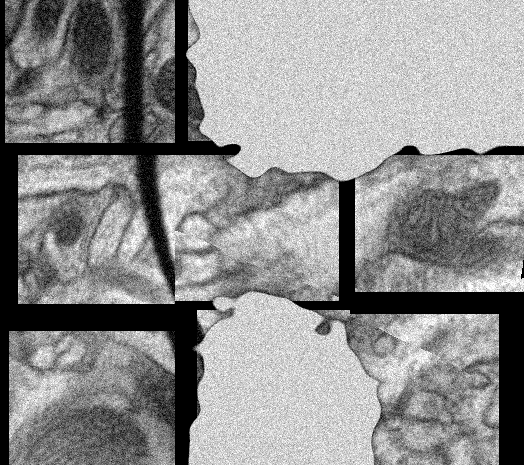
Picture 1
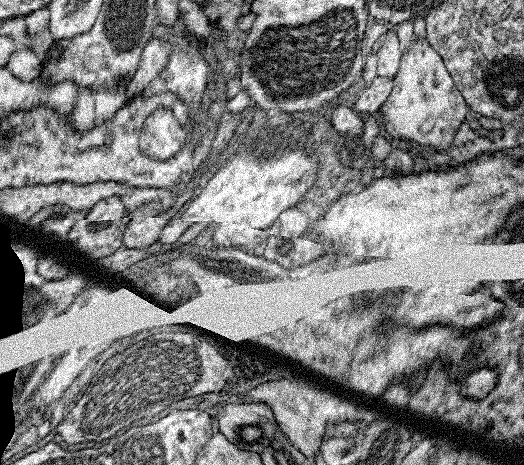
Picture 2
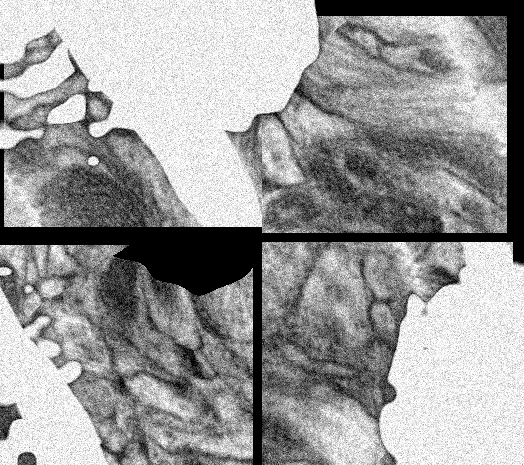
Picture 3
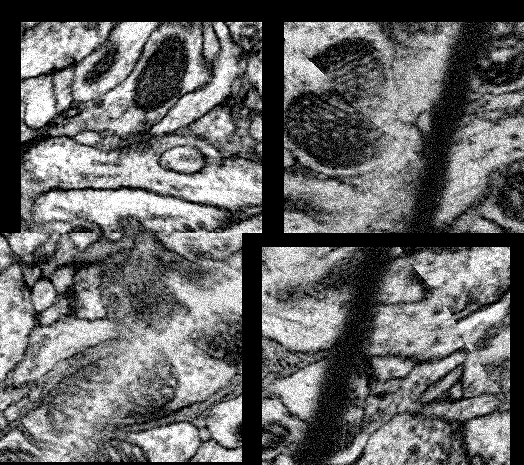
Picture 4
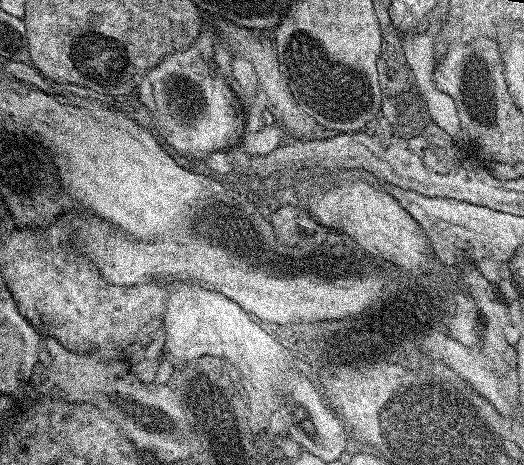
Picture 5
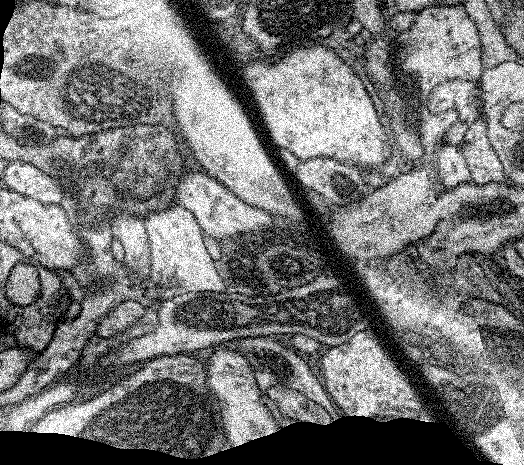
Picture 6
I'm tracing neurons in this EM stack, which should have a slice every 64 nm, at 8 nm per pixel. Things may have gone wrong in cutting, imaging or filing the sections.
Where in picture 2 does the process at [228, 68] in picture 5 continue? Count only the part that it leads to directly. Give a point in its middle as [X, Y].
[406, 36]

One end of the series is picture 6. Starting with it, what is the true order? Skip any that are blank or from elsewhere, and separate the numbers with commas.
6, 3, 1, 2, 4, 5

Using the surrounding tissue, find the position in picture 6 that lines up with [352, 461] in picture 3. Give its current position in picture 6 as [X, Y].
[209, 123]

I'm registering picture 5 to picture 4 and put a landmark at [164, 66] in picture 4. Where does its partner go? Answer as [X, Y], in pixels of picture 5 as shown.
[477, 74]

